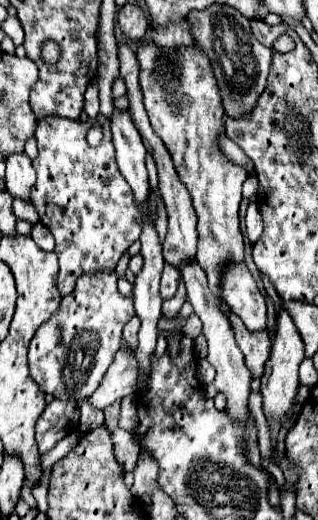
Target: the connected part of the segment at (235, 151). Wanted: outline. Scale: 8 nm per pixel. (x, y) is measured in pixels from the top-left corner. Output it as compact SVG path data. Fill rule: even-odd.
M224 135L220 143L222 143L222 151L226 153L226 157L228 157L228 159L232 159L234 163L238 163L238 165L246 167L250 175L254 173L254 165L252 165L252 161L250 161L250 159L244 155L244 151L242 151L242 149L240 149L240 147L238 147L238 145L232 141L232 139L228 139L228 137Z

